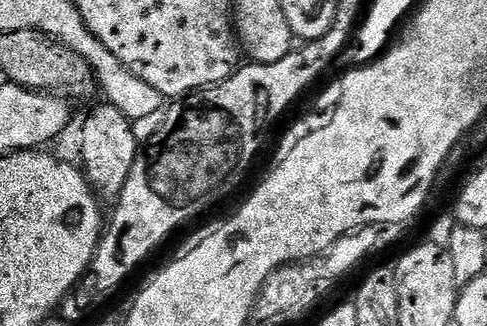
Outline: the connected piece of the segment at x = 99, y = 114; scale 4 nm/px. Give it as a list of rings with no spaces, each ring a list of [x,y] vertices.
[[[102,102],[86,116],[82,124],[82,161],[86,179],[90,187],[103,201],[117,201],[122,192],[124,182],[128,182],[128,174],[132,174],[132,166],[140,151],[140,141],[134,137],[134,125],[116,106]]]

